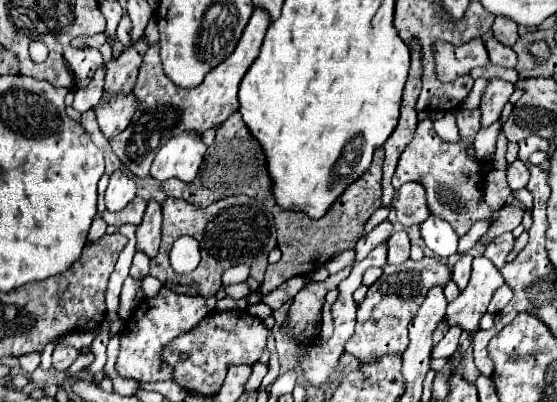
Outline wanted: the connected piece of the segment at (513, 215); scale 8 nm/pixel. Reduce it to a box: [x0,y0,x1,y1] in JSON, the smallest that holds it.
[393,120,523,244]

